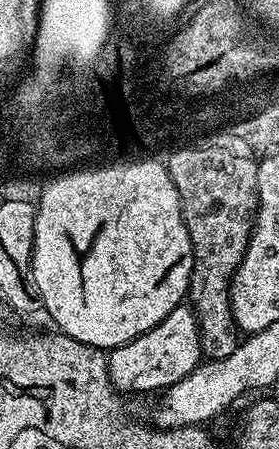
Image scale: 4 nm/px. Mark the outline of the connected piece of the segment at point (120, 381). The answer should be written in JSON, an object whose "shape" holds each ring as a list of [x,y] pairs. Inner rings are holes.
{"shape":[[[182,302],[178,308],[171,310],[159,326],[139,334],[131,342],[118,348],[108,349],[109,377],[118,392],[157,392],[171,387],[175,382],[187,378],[191,370],[202,363],[203,353],[197,316],[188,303]]]}

